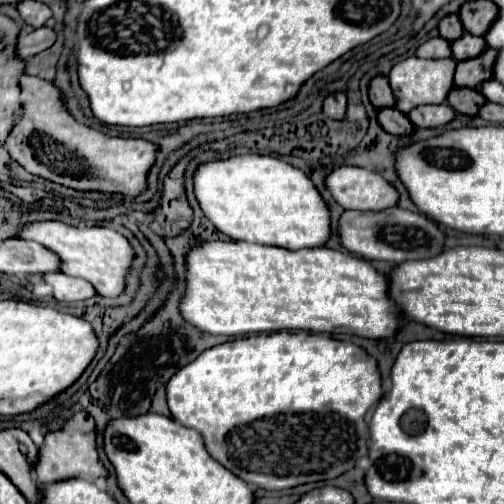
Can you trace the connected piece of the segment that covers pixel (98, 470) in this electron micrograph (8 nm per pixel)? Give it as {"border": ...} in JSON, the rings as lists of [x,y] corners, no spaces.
{"border":[[[75,412],[63,424],[63,428],[45,434],[43,446],[39,448],[39,460],[35,460],[35,468],[31,470],[31,476],[35,476],[37,484],[51,484],[79,474],[85,478],[107,476],[107,470],[99,462],[99,454],[95,450],[95,422],[87,412]]]}

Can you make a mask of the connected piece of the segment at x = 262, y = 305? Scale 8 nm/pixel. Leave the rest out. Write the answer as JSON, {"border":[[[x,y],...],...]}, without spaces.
{"border":[[[241,240],[197,242],[187,250],[185,290],[179,298],[179,314],[185,322],[203,332],[233,338],[273,330],[341,332],[365,338],[385,338],[395,334],[401,322],[399,310],[387,300],[385,274],[371,268],[365,260],[329,248],[287,250]]]}

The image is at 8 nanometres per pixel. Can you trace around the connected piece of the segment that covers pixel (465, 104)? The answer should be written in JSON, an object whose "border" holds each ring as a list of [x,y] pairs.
{"border":[[[453,88],[447,96],[447,102],[451,108],[455,108],[461,114],[477,114],[479,106],[485,102],[485,96],[479,90]]]}

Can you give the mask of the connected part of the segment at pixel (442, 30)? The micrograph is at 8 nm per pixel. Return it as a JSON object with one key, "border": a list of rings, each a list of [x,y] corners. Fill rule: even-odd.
{"border":[[[447,14],[439,20],[439,34],[445,38],[445,40],[455,40],[455,36],[459,36],[463,32],[463,26],[461,26],[461,20],[457,14]]]}

